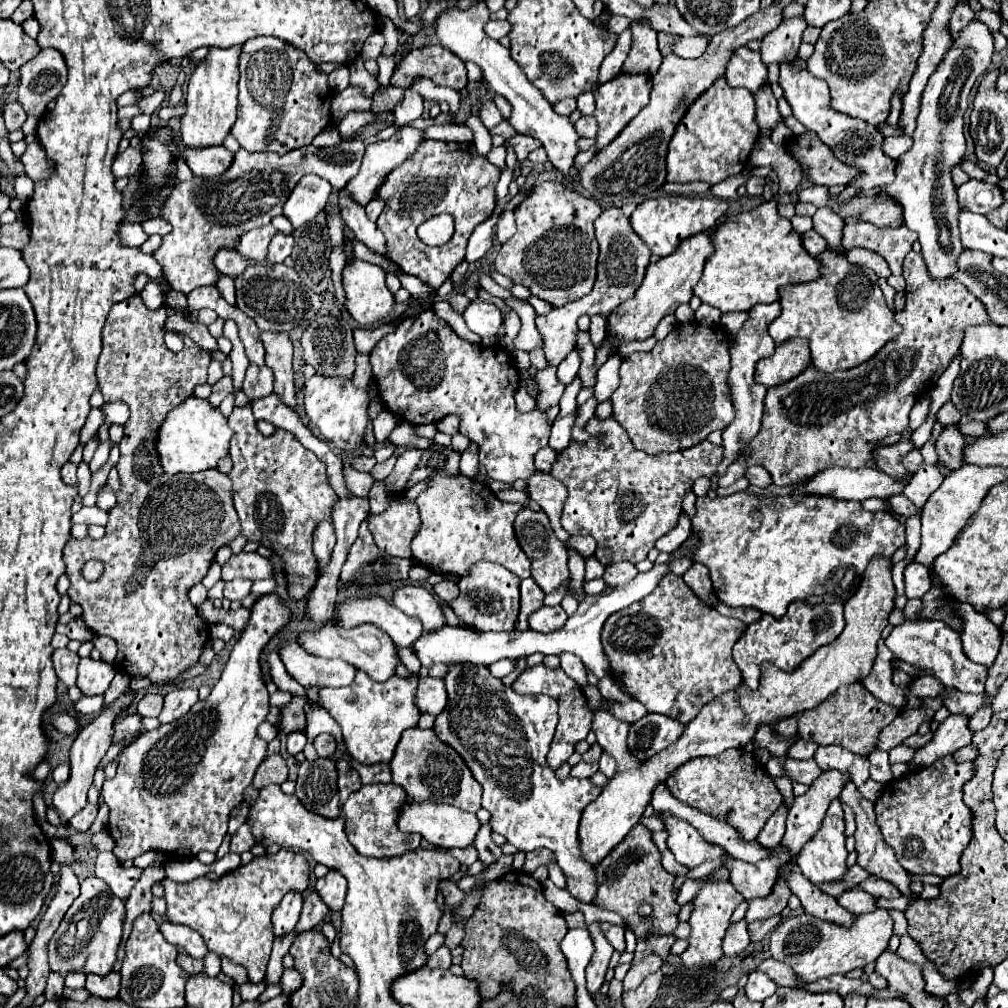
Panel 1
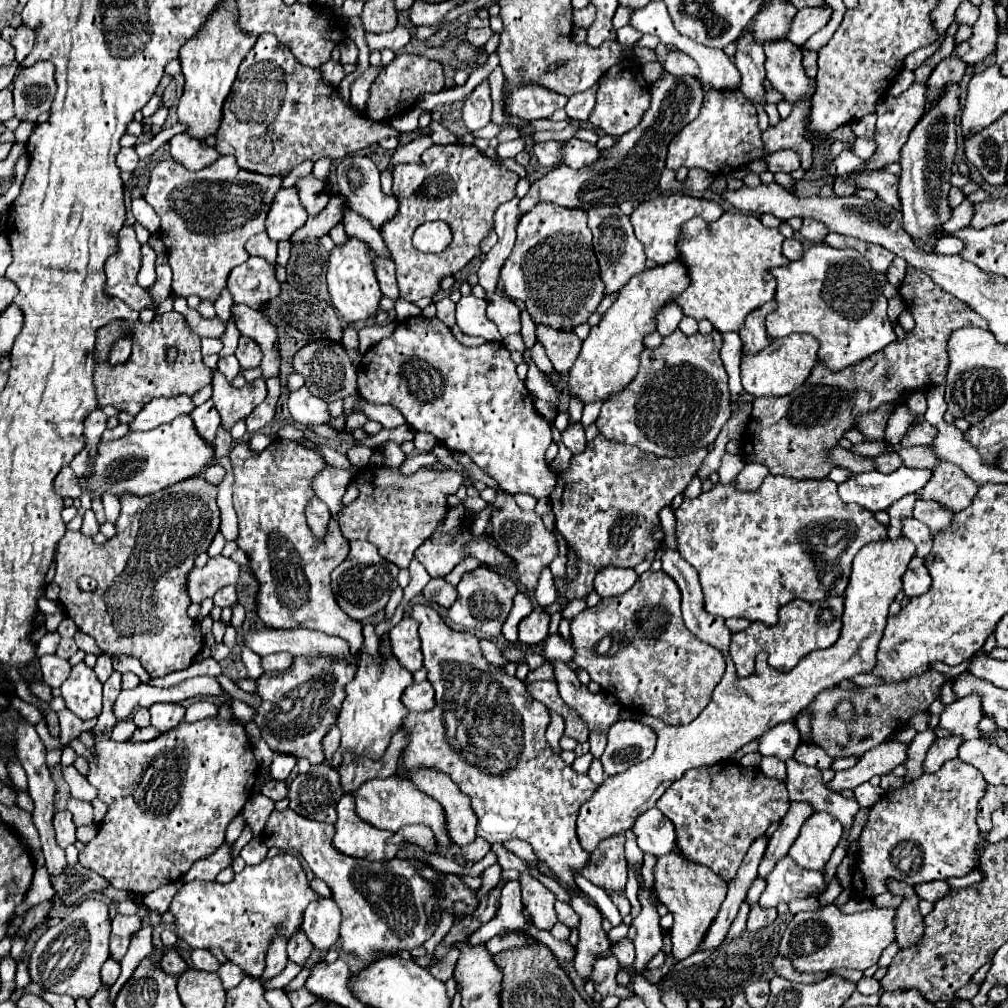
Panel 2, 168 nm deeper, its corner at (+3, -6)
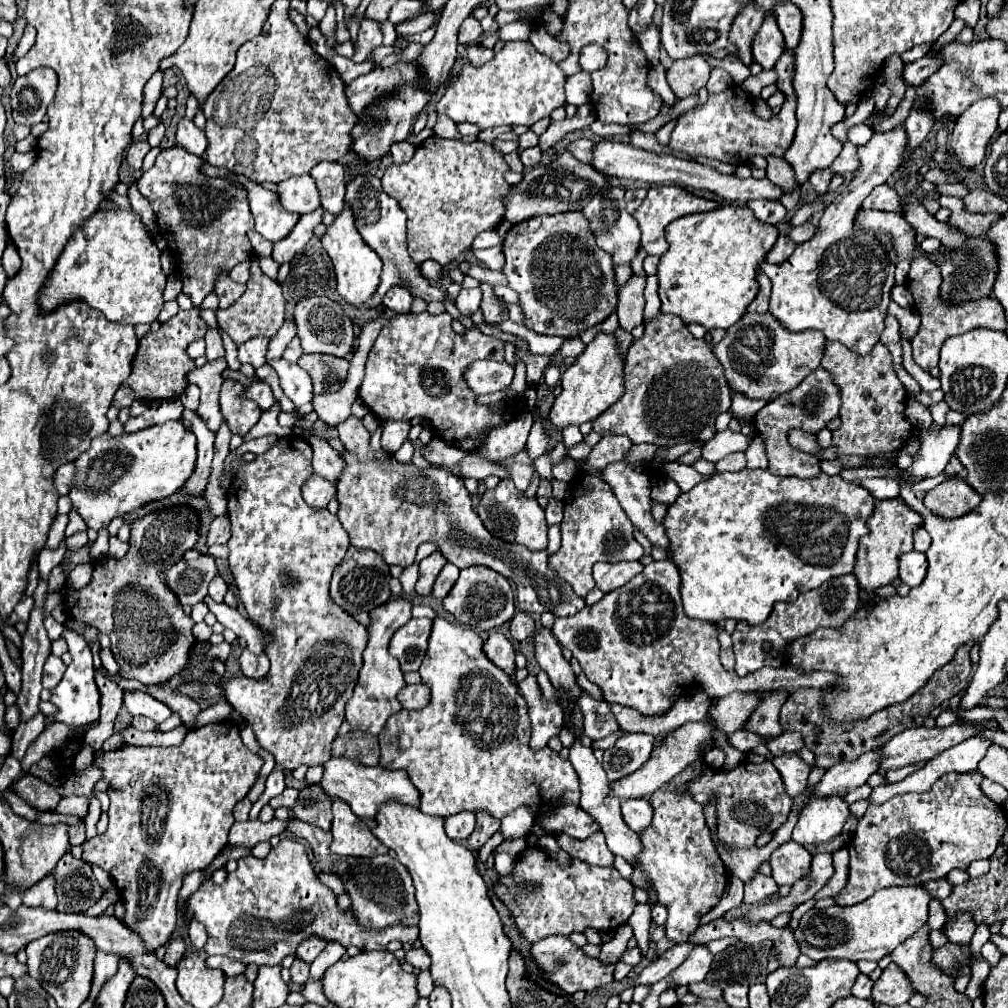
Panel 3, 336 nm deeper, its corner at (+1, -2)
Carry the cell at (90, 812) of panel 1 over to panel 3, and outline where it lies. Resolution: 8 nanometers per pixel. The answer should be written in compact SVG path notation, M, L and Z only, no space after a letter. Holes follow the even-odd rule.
M63 797L57 805L57 811L63 815L75 815L85 819L89 811L89 799L87 797Z

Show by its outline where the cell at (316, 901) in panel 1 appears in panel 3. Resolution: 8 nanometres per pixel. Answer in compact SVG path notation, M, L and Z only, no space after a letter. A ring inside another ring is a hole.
M295 957L289 971L291 971L291 987L289 987L289 991L299 991L299 987L309 979L309 965L303 959Z

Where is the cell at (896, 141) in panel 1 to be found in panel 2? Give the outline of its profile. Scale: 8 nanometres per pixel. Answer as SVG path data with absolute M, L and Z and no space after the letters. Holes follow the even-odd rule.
M857 137L853 153L855 153L859 159L869 159L869 157L875 153L875 141L873 141L873 139L863 139L863 137Z

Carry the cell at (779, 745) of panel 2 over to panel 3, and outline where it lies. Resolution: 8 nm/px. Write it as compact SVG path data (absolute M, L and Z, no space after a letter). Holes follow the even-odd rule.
M741 729L741 733L733 733L733 737L729 737L731 745L733 745L735 749L743 751L743 753L747 753L749 749L755 749L755 747L759 747L759 745L767 745L771 739L773 739L773 737L763 737L763 735L757 735L757 733L753 733L753 731L747 731L747 729L745 729L745 731Z

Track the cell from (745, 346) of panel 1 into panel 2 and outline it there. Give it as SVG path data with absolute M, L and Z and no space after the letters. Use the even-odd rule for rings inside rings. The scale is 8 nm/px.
M769 301L747 315L745 327L739 333L743 341L743 349L747 353L757 353L769 345L769 335L765 331L765 317L773 309L775 309L775 301Z

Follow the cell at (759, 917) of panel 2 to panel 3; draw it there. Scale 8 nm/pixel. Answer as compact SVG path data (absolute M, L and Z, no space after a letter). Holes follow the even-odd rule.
M757 873L757 877L753 881L745 883L743 903L745 905L757 905L757 903L763 903L765 899L771 899L777 893L779 893L779 885L771 877L765 877L765 875Z

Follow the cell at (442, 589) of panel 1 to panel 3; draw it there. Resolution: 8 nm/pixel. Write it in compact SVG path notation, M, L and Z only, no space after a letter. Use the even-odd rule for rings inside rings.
M447 563L443 567L443 571L439 573L439 577L435 579L433 583L433 589L431 589L431 595L437 597L437 599L445 599L445 595L451 591L451 587L455 585L455 581L459 579L459 569L451 563Z

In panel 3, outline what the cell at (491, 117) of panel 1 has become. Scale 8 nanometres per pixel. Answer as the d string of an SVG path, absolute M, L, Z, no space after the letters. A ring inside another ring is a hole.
M467 47L467 55L469 55L473 67L481 67L493 59L493 51L481 49L481 47Z

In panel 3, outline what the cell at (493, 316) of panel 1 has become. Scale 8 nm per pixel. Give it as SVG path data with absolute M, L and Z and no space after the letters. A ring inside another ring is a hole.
M461 289L461 293L457 295L457 309L461 311L463 317L471 317L481 303L481 289Z

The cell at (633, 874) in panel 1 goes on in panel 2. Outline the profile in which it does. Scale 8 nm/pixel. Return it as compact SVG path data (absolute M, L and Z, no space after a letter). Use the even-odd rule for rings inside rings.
M619 833L619 837L609 837L607 841L601 841L599 849L591 853L591 865L587 865L587 869L583 869L581 875L605 889L615 889L615 891L625 889L627 863L625 863L623 843L625 843L623 833Z

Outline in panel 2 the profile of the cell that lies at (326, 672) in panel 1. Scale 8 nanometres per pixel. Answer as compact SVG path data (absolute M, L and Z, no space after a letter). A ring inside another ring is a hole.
M275 653L275 655L267 655L261 659L261 667L265 673L271 671L285 671L287 667L291 667L291 655L289 653Z

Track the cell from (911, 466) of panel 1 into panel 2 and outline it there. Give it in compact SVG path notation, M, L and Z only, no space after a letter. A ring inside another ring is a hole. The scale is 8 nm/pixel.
M891 451L891 453L883 453L879 457L873 457L873 463L875 463L875 469L881 471L881 473L891 473L895 471L903 461L897 457L897 451Z

